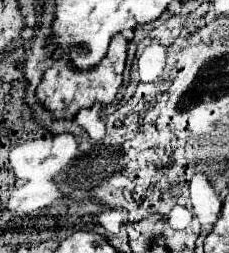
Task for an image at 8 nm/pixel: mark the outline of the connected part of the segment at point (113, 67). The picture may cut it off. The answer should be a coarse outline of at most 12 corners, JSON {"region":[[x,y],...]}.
{"region":[[111,39],[91,71],[67,51],[45,71],[37,97],[55,119],[111,103],[123,83],[127,39]]}

